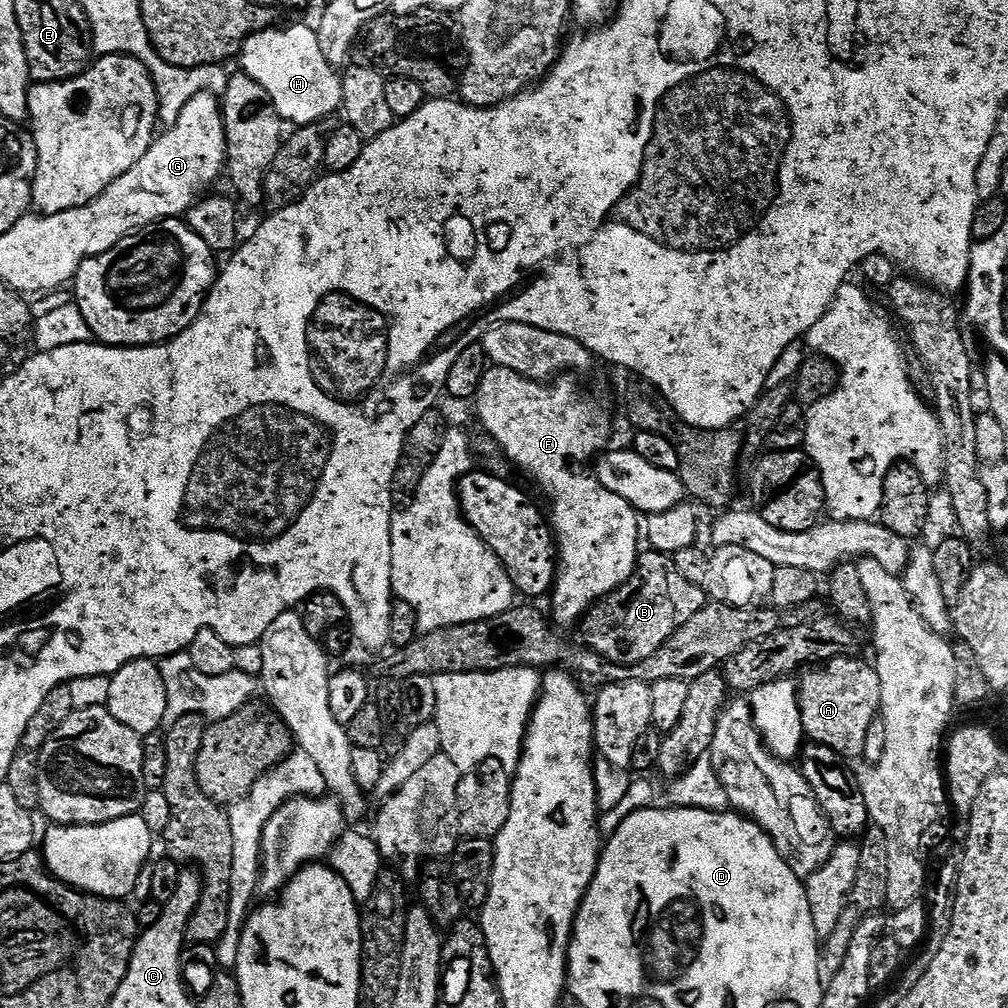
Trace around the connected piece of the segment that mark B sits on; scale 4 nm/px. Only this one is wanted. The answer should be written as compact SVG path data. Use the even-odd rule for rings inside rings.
M641 551L632 576L620 588L597 600L582 617L583 643L603 660L615 664L637 664L650 658L664 642L684 626L706 603L705 589L678 574L671 555Z

